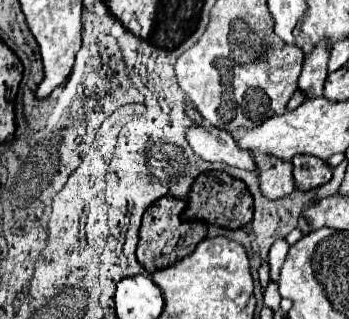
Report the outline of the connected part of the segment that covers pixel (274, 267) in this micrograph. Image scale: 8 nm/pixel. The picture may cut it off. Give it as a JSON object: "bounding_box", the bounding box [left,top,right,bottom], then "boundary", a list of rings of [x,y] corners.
{"bounding_box":[269,236,289,280],"boundary":[[[283,236],[277,238],[275,244],[273,244],[271,250],[269,250],[269,266],[271,266],[271,278],[273,278],[273,280],[279,278],[279,270],[281,270],[281,266],[283,266],[285,256],[287,256],[287,250],[289,250],[289,244],[287,244],[287,240],[285,240]]]}

